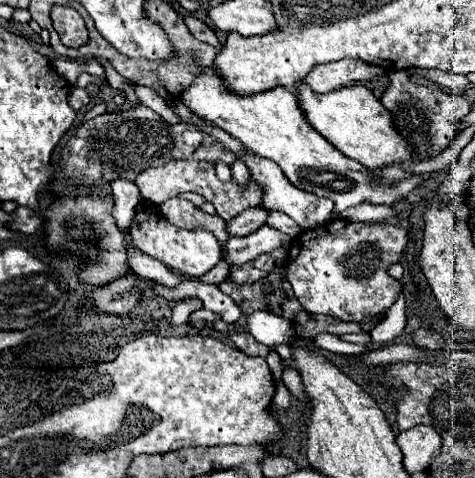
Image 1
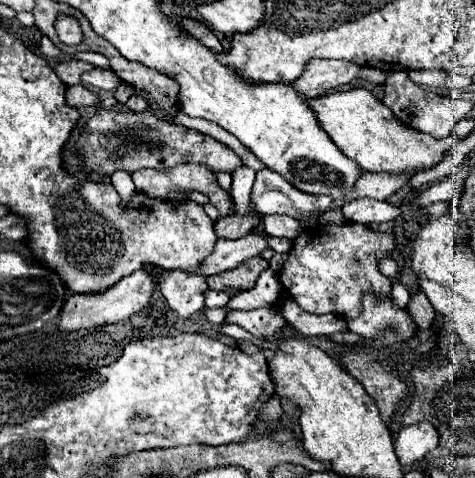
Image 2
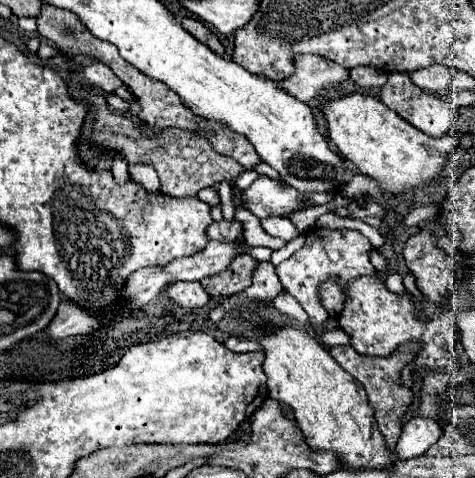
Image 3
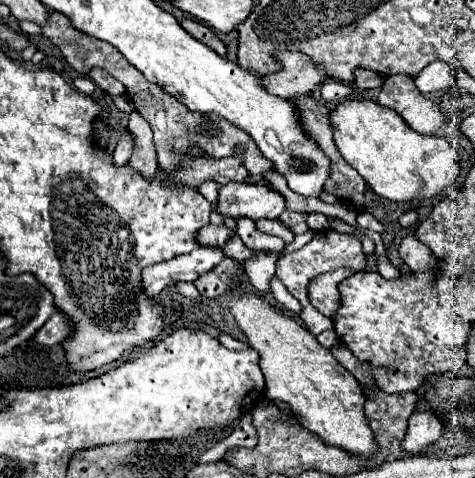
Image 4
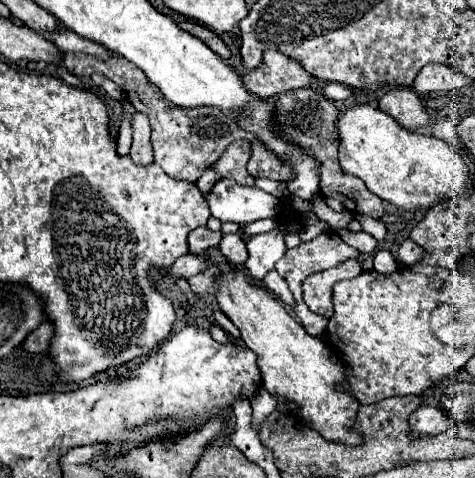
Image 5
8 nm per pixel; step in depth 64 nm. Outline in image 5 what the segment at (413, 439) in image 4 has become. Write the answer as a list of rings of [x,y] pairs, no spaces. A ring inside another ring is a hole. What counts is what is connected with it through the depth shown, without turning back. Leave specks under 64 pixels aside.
[[[420,406],[410,416],[410,428],[414,434],[438,434],[452,426],[452,420],[446,410],[436,406]]]

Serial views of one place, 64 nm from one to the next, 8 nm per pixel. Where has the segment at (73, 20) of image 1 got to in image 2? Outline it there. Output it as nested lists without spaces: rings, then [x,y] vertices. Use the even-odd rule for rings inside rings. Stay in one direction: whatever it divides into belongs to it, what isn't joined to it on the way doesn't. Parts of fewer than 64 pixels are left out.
[[[59,14],[56,18],[55,29],[60,36],[60,40],[64,44],[80,44],[82,42],[82,30],[80,30],[80,24],[72,16],[66,14]]]

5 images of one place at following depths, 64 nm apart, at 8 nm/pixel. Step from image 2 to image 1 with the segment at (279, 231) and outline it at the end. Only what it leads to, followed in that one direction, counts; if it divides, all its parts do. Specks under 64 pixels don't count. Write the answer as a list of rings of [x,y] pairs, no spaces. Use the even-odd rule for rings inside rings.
[[[270,212],[266,224],[282,234],[288,234],[290,238],[296,238],[300,234],[300,228],[296,226],[296,222],[290,216],[284,216],[284,212]]]

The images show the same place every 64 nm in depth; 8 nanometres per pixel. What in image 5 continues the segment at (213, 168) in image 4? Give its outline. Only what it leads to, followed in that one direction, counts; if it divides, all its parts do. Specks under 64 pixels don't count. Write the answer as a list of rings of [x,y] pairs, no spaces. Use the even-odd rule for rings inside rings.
[[[234,140],[222,158],[216,162],[218,178],[234,178],[242,186],[254,186],[254,178],[246,172],[246,162],[250,158],[250,144],[248,140]]]

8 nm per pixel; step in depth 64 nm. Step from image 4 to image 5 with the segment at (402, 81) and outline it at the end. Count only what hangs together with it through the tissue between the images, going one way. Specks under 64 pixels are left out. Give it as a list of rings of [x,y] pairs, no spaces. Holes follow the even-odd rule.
[[[390,88],[378,102],[378,108],[392,116],[400,126],[414,130],[418,126],[424,126],[430,122],[430,116],[426,114],[420,98],[408,90],[408,88]]]

